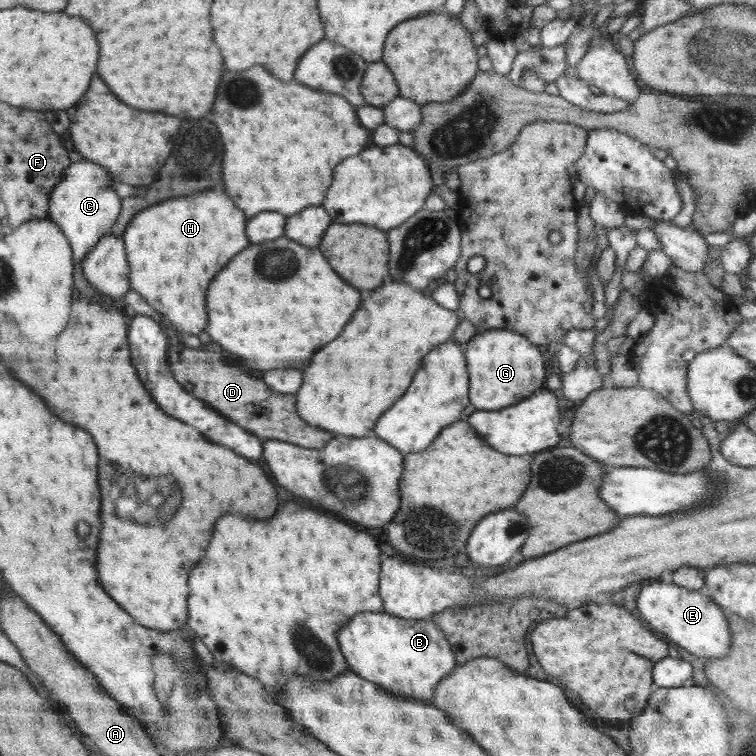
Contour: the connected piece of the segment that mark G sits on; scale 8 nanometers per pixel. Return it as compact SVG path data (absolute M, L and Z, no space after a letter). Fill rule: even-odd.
M492 329L477 333L466 346L470 402L478 410L496 410L518 404L546 384L546 368L540 348L516 331Z

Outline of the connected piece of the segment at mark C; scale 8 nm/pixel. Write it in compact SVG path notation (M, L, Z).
M82 158L66 168L64 178L51 192L48 214L66 235L75 263L82 262L84 255L100 241L100 237L111 230L120 214L121 202L112 187L108 169L100 164Z

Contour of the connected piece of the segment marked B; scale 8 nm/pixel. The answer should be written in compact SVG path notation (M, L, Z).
M382 611L360 612L338 629L337 642L347 668L386 689L390 695L432 702L436 684L456 667L444 631L428 619L404 619Z

